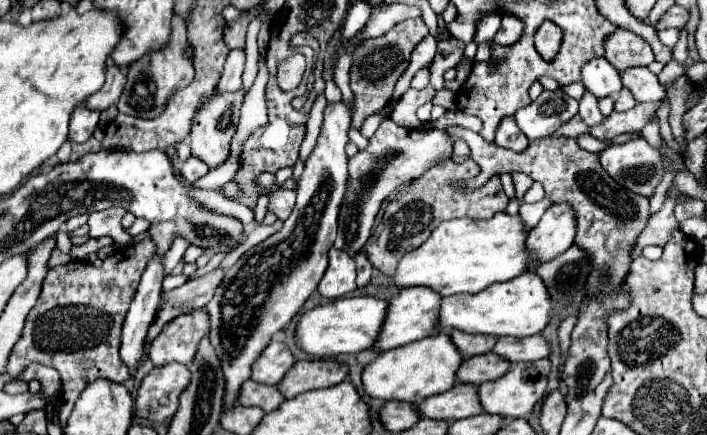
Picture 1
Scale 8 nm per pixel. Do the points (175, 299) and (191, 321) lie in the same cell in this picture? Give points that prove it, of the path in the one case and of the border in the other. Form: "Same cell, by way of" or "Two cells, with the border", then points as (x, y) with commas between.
Two cells, with the border (148, 346), (160, 334), (162, 328), (176, 318), (176, 316), (206, 307)

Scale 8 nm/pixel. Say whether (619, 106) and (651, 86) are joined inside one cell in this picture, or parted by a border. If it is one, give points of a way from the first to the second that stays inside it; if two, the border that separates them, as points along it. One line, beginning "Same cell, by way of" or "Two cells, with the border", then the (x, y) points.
Two cells, with the border (623, 87), (626, 87), (628, 90), (632, 91), (632, 94), (634, 95), (634, 98), (636, 99), (637, 103)

